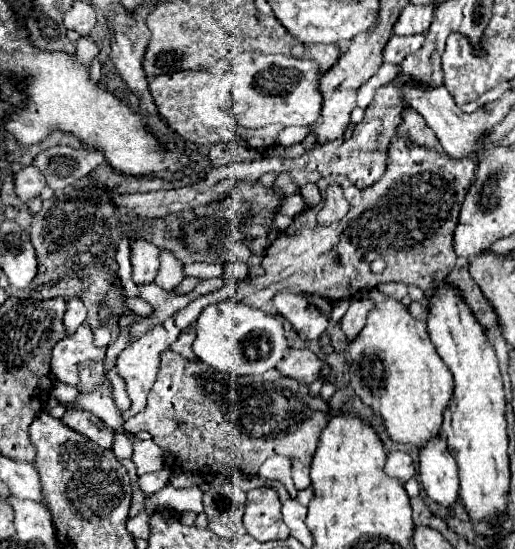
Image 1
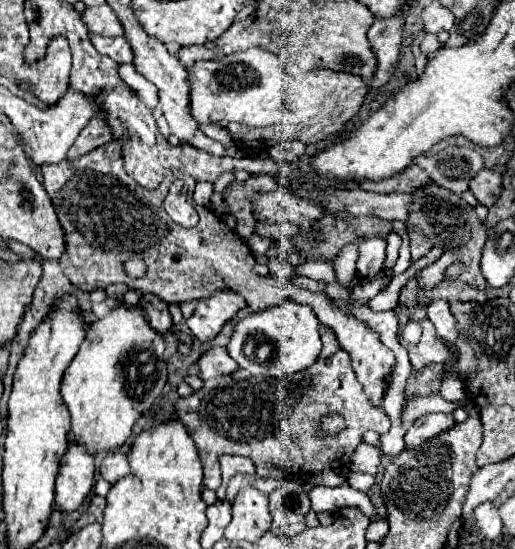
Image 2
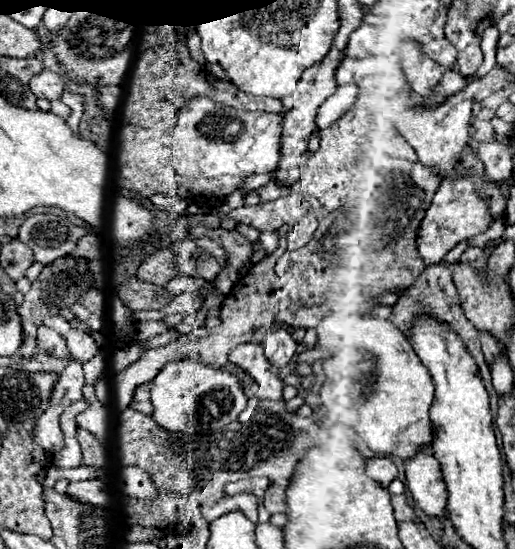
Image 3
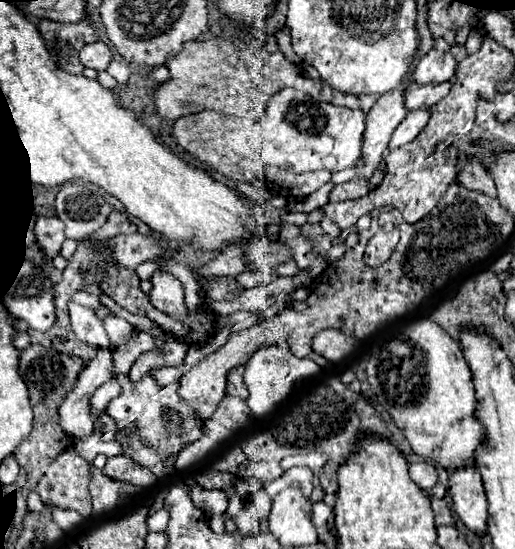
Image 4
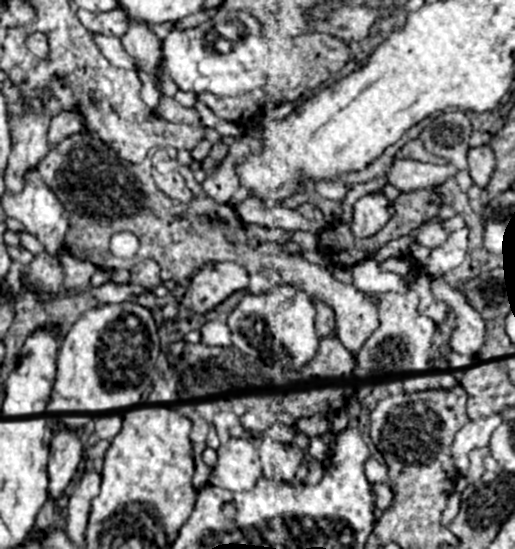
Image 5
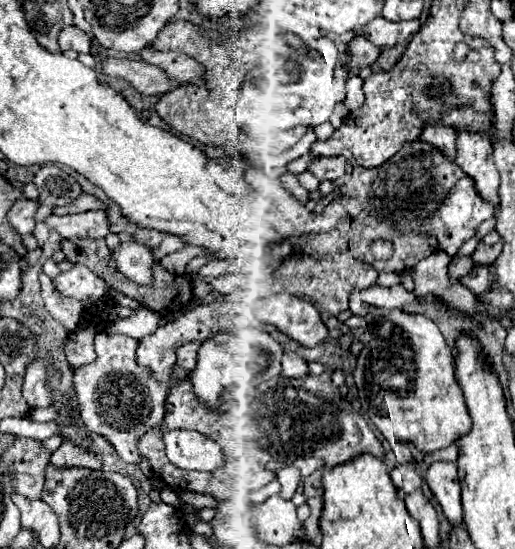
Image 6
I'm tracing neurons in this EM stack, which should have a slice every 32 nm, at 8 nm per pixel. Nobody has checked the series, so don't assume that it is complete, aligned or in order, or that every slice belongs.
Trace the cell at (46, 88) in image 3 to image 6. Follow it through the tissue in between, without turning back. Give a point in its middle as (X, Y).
(72, 38)

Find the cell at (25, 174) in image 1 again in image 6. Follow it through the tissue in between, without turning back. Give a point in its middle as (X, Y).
(23, 214)

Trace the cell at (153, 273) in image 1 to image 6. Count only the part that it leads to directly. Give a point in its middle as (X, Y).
(136, 262)

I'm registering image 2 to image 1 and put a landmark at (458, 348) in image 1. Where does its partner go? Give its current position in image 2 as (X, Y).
(56, 348)

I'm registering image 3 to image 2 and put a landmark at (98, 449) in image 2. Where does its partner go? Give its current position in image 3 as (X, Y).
(397, 449)

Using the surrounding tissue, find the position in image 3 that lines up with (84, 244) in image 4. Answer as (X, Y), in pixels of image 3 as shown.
(49, 269)

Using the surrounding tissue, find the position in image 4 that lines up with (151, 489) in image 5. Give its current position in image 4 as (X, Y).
(383, 543)

